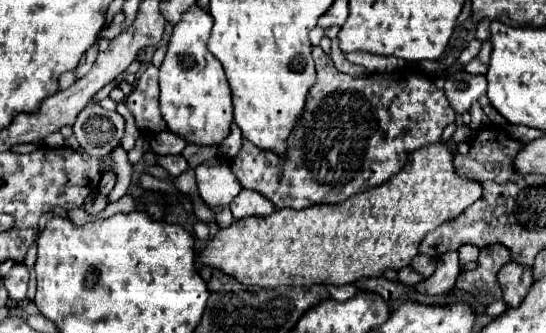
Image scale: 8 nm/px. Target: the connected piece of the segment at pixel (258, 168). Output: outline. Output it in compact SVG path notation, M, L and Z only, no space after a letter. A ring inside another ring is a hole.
M320 46L312 50L316 62L318 82L308 94L308 104L300 116L296 128L288 138L286 158L278 158L272 152L256 148L252 142L244 140L238 156L230 160L230 168L246 190L254 190L268 198L276 208L302 210L314 204L334 204L344 202L358 192L366 192L388 182L396 172L400 172L408 154L426 146L442 142L444 128L454 122L454 112L444 96L444 90L436 88L434 82L414 82L414 78L402 72L390 74L368 74L362 78L352 78L336 70L330 56L322 52Z

